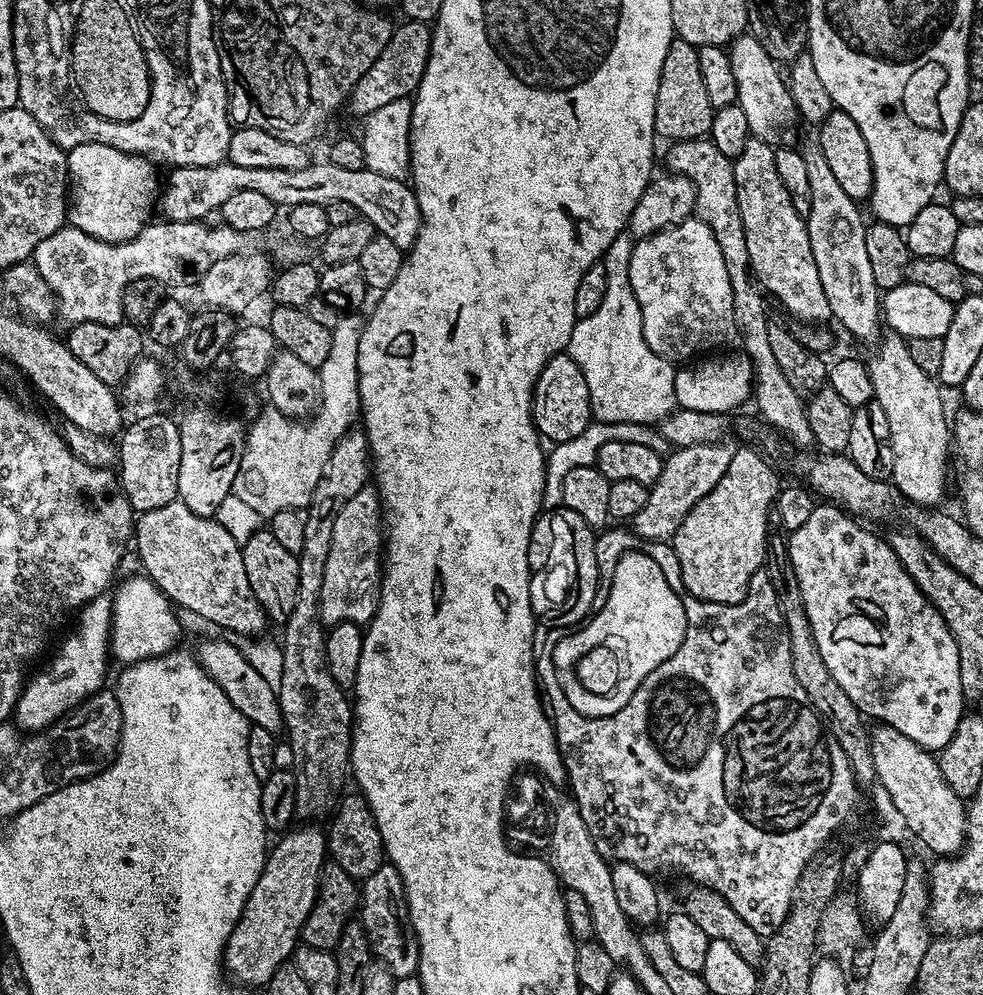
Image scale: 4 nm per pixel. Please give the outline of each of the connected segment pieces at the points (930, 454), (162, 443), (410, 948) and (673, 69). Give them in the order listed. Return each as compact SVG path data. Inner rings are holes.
M888 334L880 340L878 347L875 349L876 357L870 360L868 364L868 373L874 382L874 399L882 406L882 410L886 410L886 422L890 422L890 446L894 446L894 470L891 474L891 481L896 485L896 489L904 495L904 499L925 506L936 506L941 502L944 496L944 487L948 484L948 448L950 452L950 416L944 413L944 400L940 397L942 388L933 377L928 376L914 363L914 358L910 358L910 350L908 349L908 341L902 336Z
M150 414L123 429L118 440L118 484L135 513L156 510L178 498L180 462L181 434L175 419Z
M385 863L378 870L374 870L374 874L370 874L362 882L364 893L360 896L360 916L364 919L364 928L362 924L362 932L368 935L368 944L372 947L372 952L379 963L392 972L394 977L410 976L417 971L418 968L418 945L414 939L413 933L410 931L409 921L406 919L408 914L408 904L404 900L404 883L398 874L398 870L393 864Z
M674 38L670 42L670 50L666 50L666 62L662 62L662 74L658 82L654 114L657 137L664 139L665 136L668 142L707 137L712 131L713 111L706 85L702 82L702 70L698 67L697 45Z

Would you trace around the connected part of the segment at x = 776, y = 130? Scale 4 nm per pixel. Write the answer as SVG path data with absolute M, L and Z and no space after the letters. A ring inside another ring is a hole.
M751 34L736 37L730 45L730 55L734 78L738 82L736 103L746 110L746 122L754 125L759 139L773 146L787 145L791 141L788 139L796 132L798 117L781 65L770 54L766 54L762 42L758 42Z

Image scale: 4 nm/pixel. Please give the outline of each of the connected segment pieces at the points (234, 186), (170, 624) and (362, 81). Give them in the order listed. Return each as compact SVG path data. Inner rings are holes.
M221 162L214 166L198 166L197 168L173 167L169 172L172 173L169 174L168 181L166 179L163 181L162 191L158 196L158 208L159 211L160 208L164 211L163 219L165 221L203 221L205 214L210 210L220 209L222 202L226 202L232 195L238 194L238 190L258 190L265 198L270 198L270 202L274 202L278 206L291 206L302 202L323 205L330 202L350 202L350 206L354 206L363 219L370 221L379 235L390 238L390 242L394 242L394 246L405 250L414 246L421 226L418 198L411 187L403 180L386 178L385 175L371 172L368 168L346 170L342 166L334 166L327 162L321 162L321 164L311 162L304 169L270 170L269 168L234 166L230 162Z
M132 574L124 581L121 579L115 585L112 602L112 638L110 641L110 656L117 665L127 666L137 664L139 660L149 660L155 656L163 656L165 652L173 651L180 640L180 620L177 609L171 600L164 595L164 591L147 576L143 574Z
M407 19L403 23L393 29L390 42L375 59L374 65L358 80L349 96L348 110L359 118L375 115L380 108L396 99L411 97L421 82L432 45L431 27L425 21Z

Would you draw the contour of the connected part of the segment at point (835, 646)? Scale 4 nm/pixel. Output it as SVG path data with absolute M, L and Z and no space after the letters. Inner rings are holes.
M831 502L817 503L810 518L802 526L792 530L787 537L786 556L792 559L790 570L796 575L796 585L800 588L802 602L806 606L806 618L810 618L810 626L814 630L814 642L818 642L818 650L822 654L822 659L826 661L830 674L834 674L838 686L842 686L842 690L846 690L846 698L850 698L850 702L854 702L854 706L865 717L873 716L881 725L898 730L898 734L906 734L906 738L910 738L910 742L922 746L927 752L938 754L947 746L950 738L954 738L954 734L958 730L958 722L966 715L966 708L964 708L966 697L962 690L962 678L958 666L958 646L954 642L954 634L950 634L942 614L924 597L922 590L918 590L914 578L910 578L910 574L906 574L902 562L898 562L887 539L883 535L875 536L874 533L867 532L863 526L865 527L863 523L857 522L845 509L837 505Z

